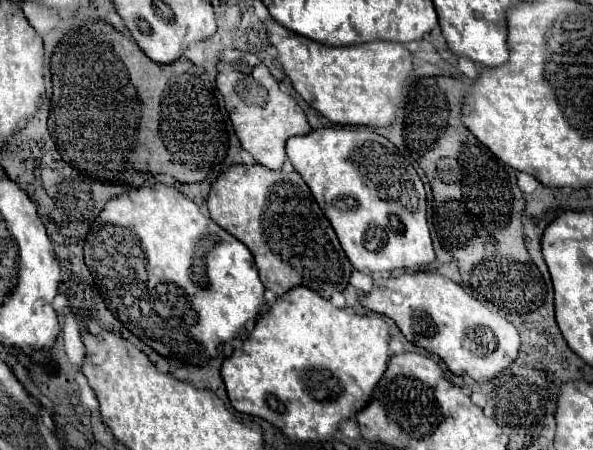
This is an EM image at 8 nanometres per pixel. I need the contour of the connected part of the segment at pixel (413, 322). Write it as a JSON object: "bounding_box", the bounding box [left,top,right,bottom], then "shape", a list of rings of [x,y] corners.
{"bounding_box":[360,272,520,380],"shape":[[[414,272],[414,274],[400,274],[400,276],[376,276],[372,292],[360,298],[362,306],[374,312],[380,312],[396,322],[404,338],[432,354],[438,354],[448,370],[456,376],[470,376],[472,380],[490,380],[498,372],[504,370],[504,366],[510,366],[520,350],[520,336],[512,322],[508,322],[504,316],[488,310],[482,306],[474,296],[470,296],[460,284],[452,282],[446,276],[440,274],[428,274],[428,272]]]}

